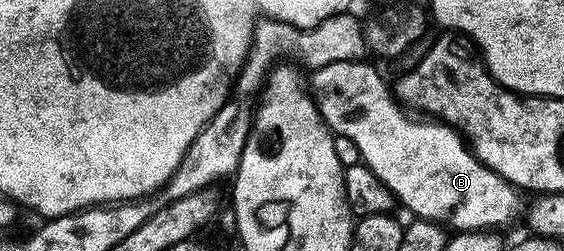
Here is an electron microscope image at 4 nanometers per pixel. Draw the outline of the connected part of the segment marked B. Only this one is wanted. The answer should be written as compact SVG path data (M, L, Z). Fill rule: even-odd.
M329 62L329 66L310 73L309 88L323 121L336 136L353 141L360 161L377 174L396 201L412 212L412 217L447 222L451 216L455 230L498 229L498 224L505 223L515 212L517 192L513 185L485 167L455 129L423 118L410 120L393 99L389 84L367 63Z

